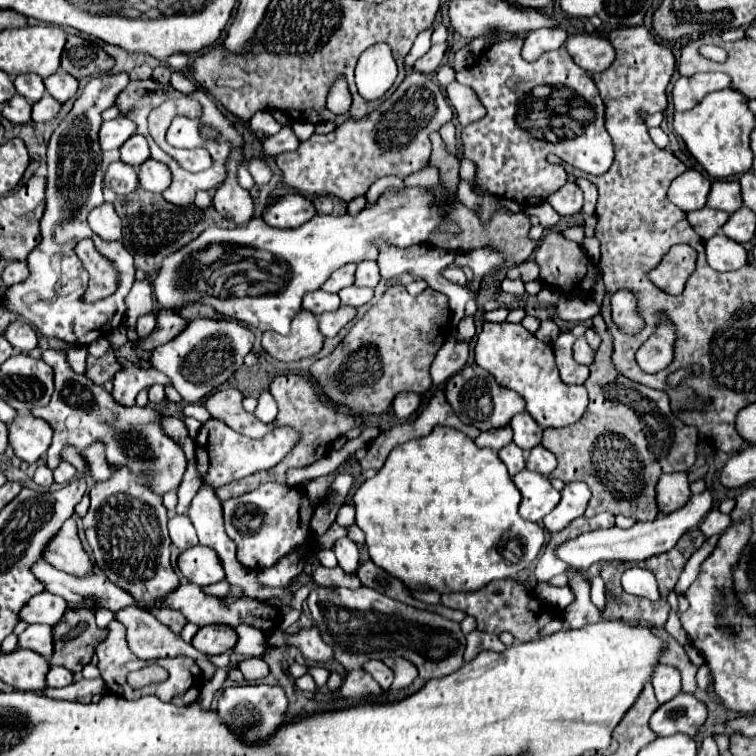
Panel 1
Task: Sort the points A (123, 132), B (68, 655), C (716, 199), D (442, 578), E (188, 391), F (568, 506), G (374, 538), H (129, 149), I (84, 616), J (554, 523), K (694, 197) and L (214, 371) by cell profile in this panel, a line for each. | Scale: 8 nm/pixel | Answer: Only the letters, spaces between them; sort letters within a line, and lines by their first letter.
A
B I
C
D G
E L
F J
H
K

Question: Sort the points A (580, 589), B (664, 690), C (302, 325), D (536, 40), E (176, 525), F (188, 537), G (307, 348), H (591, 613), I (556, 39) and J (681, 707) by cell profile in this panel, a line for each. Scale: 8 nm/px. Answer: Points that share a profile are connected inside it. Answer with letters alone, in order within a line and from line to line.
A H
B
C G
D I
E F
J

